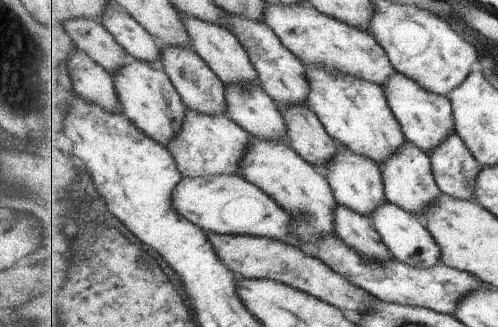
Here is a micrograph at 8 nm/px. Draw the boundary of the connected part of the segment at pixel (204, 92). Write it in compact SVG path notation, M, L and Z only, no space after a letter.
M165 47L163 54L161 54L160 67L164 69L175 84L175 88L187 108L210 115L226 114L226 84L209 64L199 56L199 53L191 52L189 48Z

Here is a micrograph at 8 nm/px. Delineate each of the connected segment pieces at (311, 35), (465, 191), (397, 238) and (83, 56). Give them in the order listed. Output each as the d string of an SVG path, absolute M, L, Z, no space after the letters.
M291 3L291 6L269 4L263 10L263 20L305 65L323 65L334 73L354 75L378 83L384 88L388 77L397 71L389 61L381 44L365 29L353 27L336 17L321 13L308 3Z
M457 132L449 134L429 156L439 189L451 197L473 201L475 182L482 165Z
M386 201L374 209L370 214L370 220L373 229L377 230L381 241L396 260L421 269L436 267L442 261L439 246L434 242L420 216L413 211L404 210L391 201Z
M78 48L73 50L67 64L69 64L69 74L73 76L73 86L79 97L114 113L122 112L113 75L97 64L94 58Z

